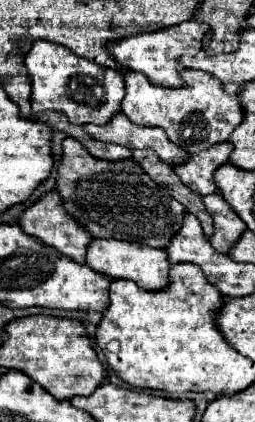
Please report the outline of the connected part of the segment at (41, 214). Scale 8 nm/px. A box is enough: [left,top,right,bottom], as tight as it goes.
[19,191,91,263]

